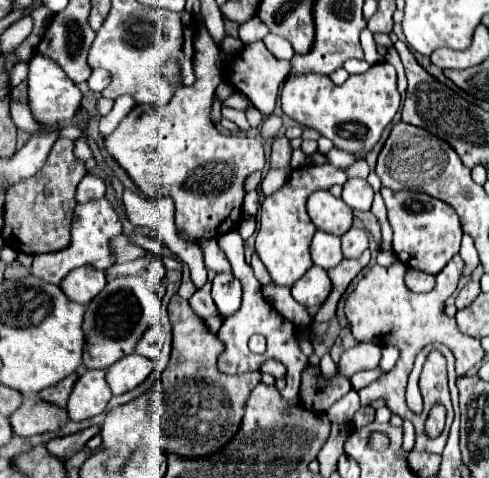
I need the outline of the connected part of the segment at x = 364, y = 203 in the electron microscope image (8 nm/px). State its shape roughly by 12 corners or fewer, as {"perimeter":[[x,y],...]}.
{"perimeter":[[347,179],[341,199],[369,211],[373,189],[365,179]]}

